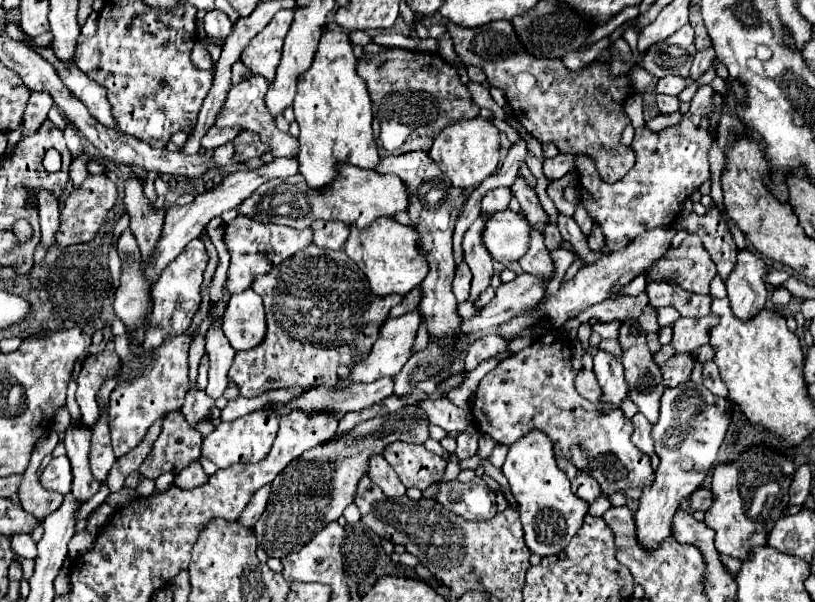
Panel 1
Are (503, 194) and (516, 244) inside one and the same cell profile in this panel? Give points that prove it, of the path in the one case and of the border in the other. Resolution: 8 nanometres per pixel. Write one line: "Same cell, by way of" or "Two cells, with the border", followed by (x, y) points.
Two cells, with the border (485, 216), (490, 215), (491, 213), (509, 210)

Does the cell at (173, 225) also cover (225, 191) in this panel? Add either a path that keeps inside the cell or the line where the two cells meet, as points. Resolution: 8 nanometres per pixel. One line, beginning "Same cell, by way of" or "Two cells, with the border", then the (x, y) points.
Same cell, by way of (199, 209)

